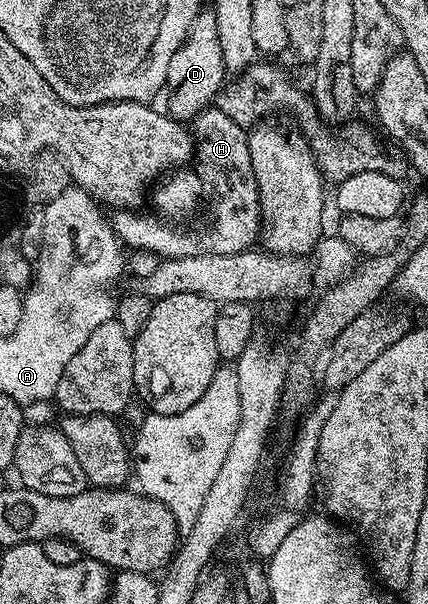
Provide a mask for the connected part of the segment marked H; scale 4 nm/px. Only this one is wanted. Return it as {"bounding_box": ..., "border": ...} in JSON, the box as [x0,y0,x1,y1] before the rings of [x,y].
{"bounding_box":[112,108,262,260],"border":[[[207,108],[201,110],[200,113],[192,119],[192,137],[194,139],[194,157],[192,159],[192,167],[194,166],[194,170],[190,170],[191,168],[178,168],[173,172],[167,173],[165,177],[153,187],[152,198],[154,194],[154,206],[164,217],[190,218],[194,214],[194,190],[203,190],[203,192],[210,197],[210,223],[208,223],[207,226],[200,227],[199,230],[193,230],[186,222],[169,222],[168,219],[157,218],[154,214],[138,214],[142,212],[134,208],[118,208],[113,211],[114,218],[112,216],[112,225],[114,227],[114,235],[117,236],[118,241],[122,243],[123,247],[129,248],[130,250],[147,250],[155,254],[159,260],[165,260],[168,258],[180,258],[182,256],[196,256],[197,254],[238,254],[242,250],[251,249],[251,247],[259,241],[262,228],[262,213],[260,212],[260,196],[258,195],[256,176],[252,172],[252,156],[248,152],[247,131],[240,124],[236,124],[236,120],[231,120],[229,116],[224,116],[224,112],[220,112],[217,108]]]}

